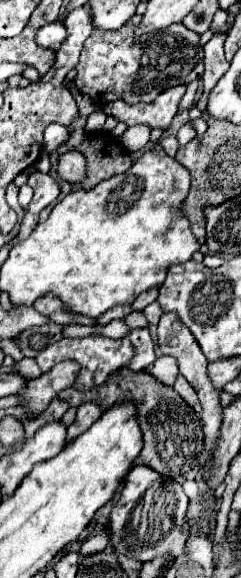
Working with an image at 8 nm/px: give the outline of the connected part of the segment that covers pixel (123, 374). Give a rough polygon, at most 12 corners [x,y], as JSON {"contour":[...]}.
{"contour":[[120,368],[74,408],[120,400],[138,406],[146,464],[180,484],[200,474],[200,416],[146,372]]}

